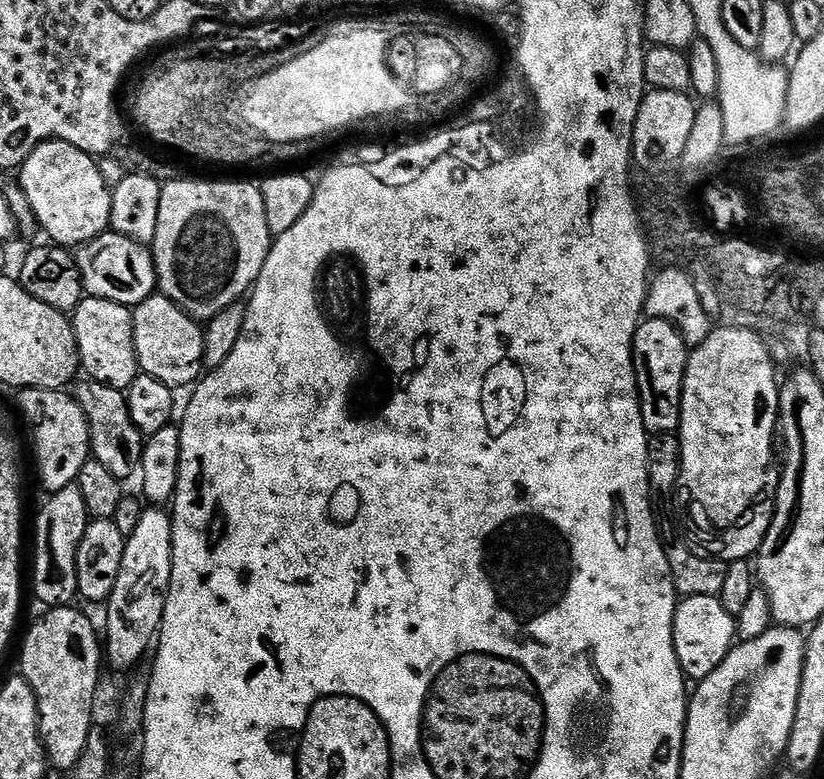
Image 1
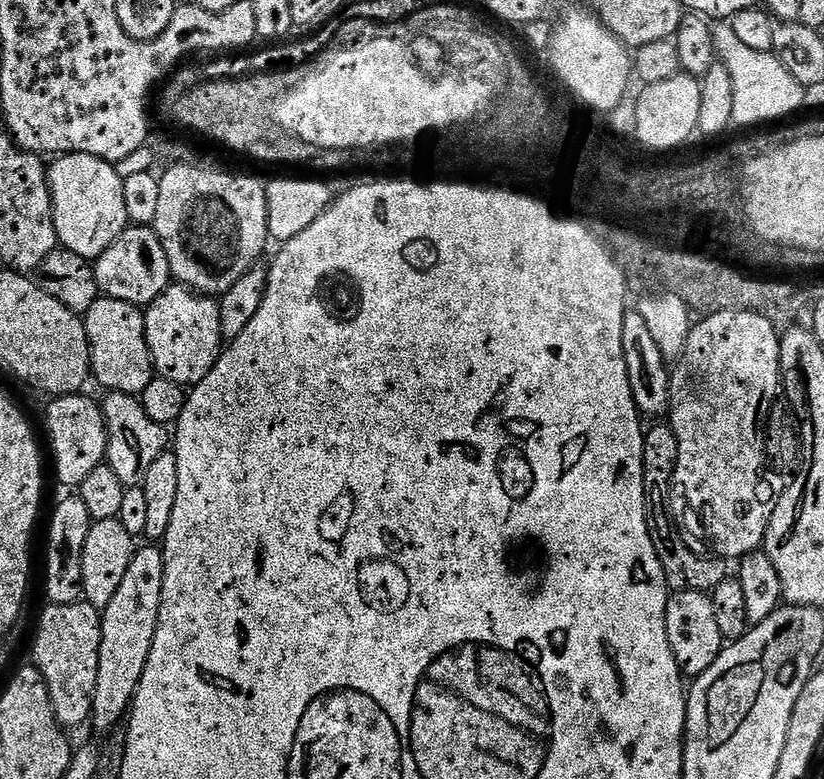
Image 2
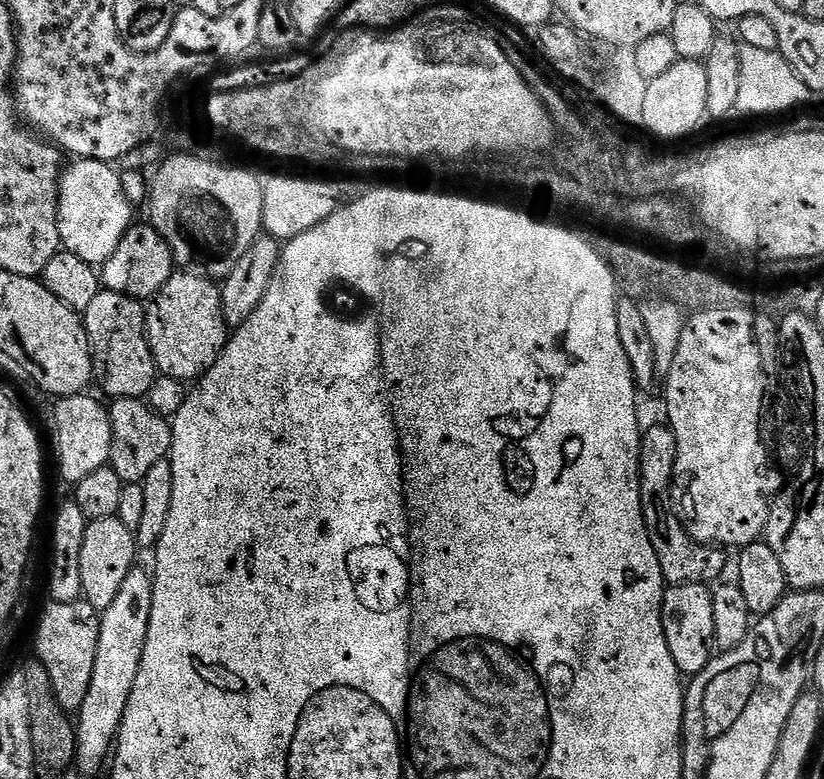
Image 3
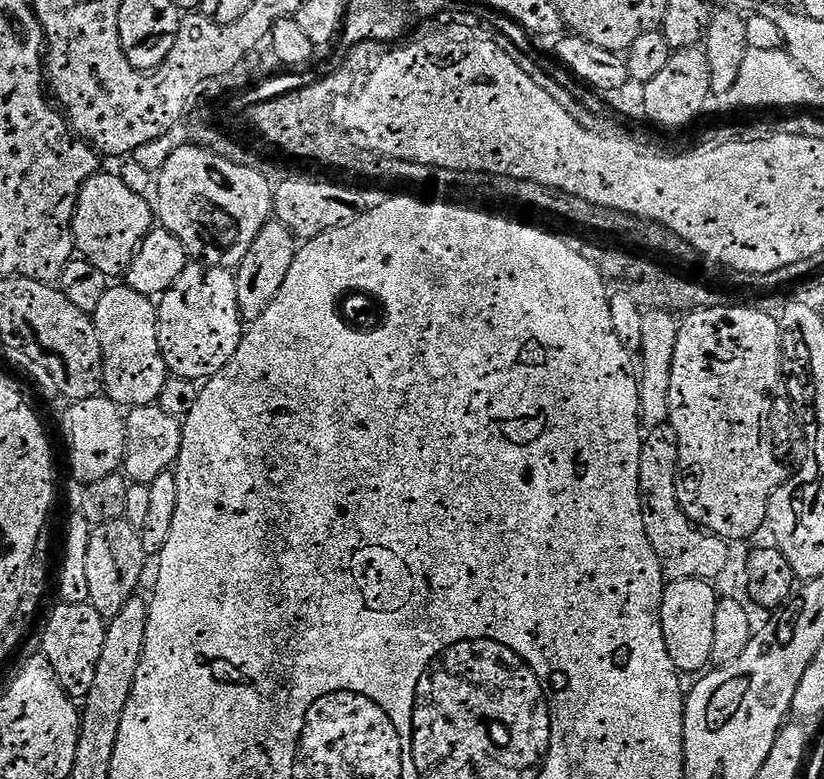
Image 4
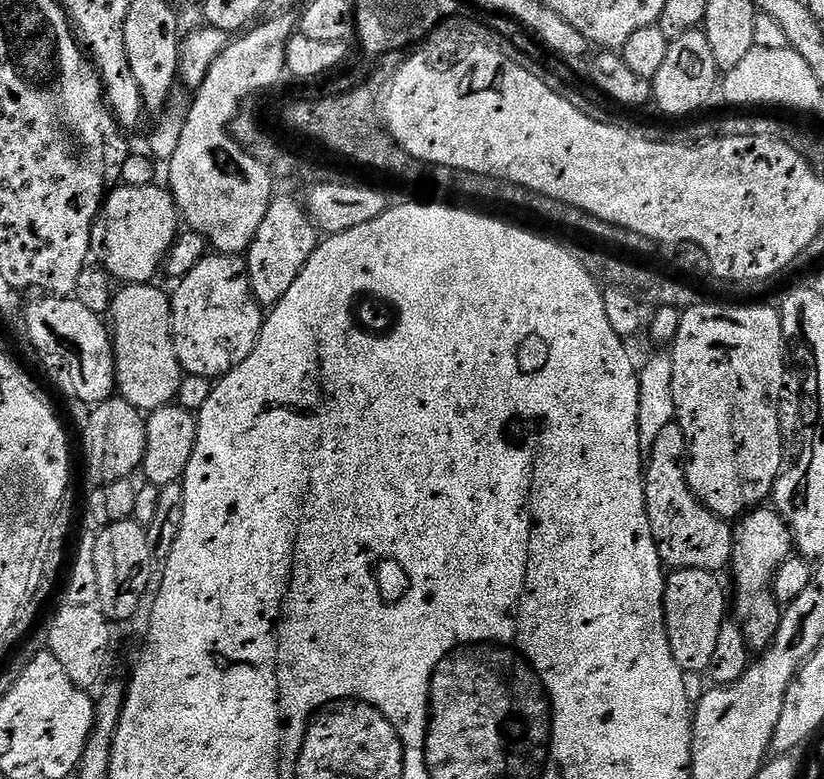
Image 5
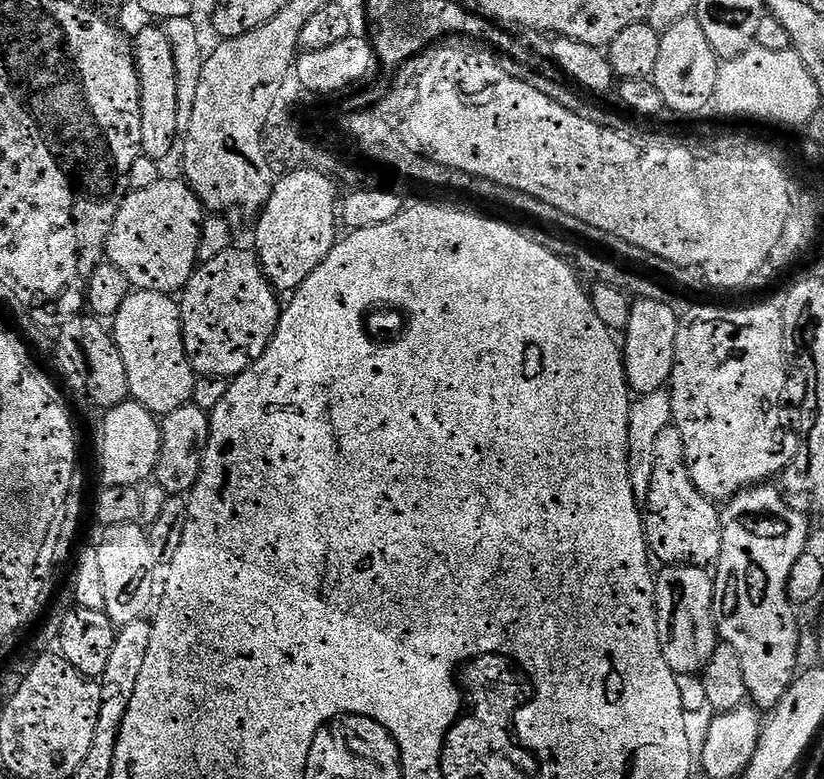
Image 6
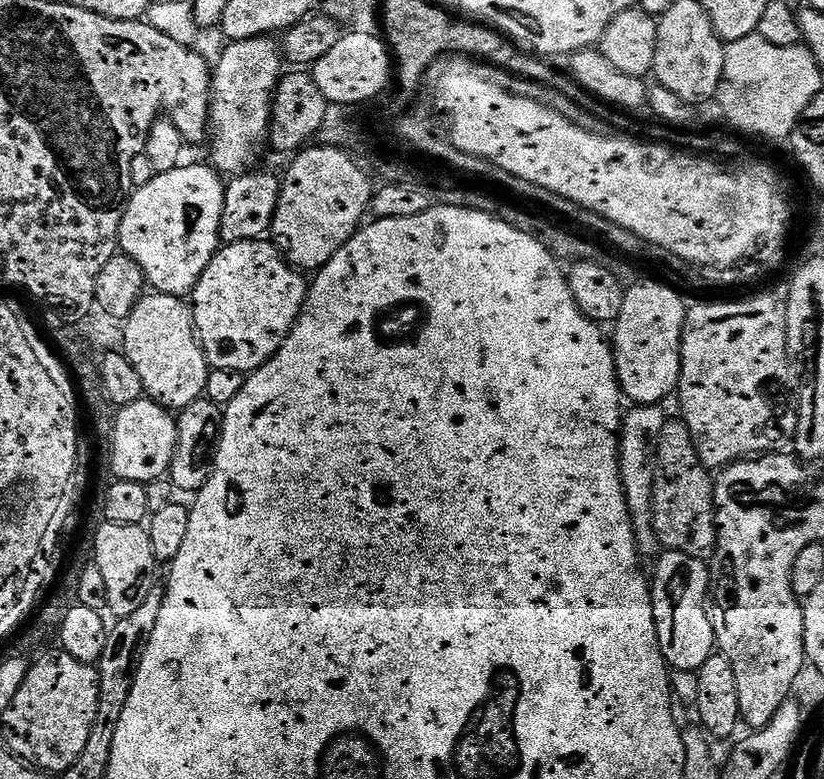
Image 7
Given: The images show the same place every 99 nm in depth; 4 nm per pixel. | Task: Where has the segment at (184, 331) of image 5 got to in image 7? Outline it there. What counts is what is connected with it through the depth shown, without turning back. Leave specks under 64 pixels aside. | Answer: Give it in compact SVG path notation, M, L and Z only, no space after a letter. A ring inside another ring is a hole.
M264 238L224 244L217 251L190 297L192 327L212 368L251 374L284 345L308 296L309 281L300 276L303 275L280 255L275 245Z

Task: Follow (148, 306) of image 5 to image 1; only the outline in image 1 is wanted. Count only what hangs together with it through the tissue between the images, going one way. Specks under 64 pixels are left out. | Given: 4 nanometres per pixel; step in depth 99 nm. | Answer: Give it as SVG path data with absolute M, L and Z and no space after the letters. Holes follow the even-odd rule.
M85 295L76 311L71 313L72 329L80 351L80 367L85 373L88 371L92 375L91 379L95 383L104 384L108 388L126 390L136 381L136 377L141 375L140 363L136 357L136 347L134 346L132 313L133 309L127 304L110 302L106 298L94 298L89 295Z

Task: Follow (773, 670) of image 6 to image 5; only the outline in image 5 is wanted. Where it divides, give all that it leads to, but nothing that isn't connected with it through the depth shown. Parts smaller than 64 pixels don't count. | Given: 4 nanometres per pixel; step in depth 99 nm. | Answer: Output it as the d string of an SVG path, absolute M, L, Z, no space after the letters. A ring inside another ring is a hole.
M760 506L739 517L732 533L730 573L732 572L732 580L736 583L734 620L739 624L749 649L763 650L776 636L782 608L773 596L773 580L780 564L791 557L793 552L792 534L779 512L768 506Z

